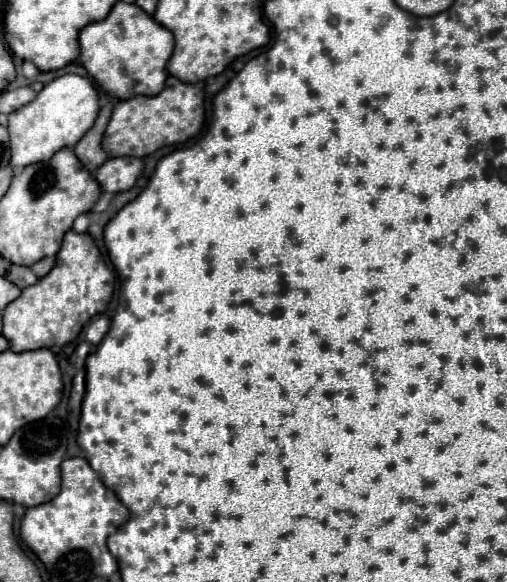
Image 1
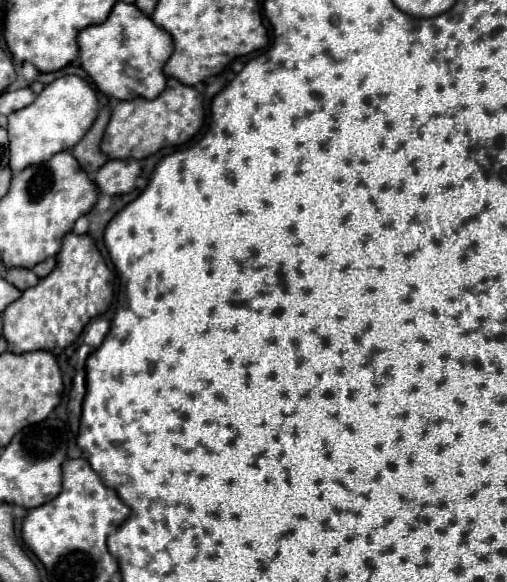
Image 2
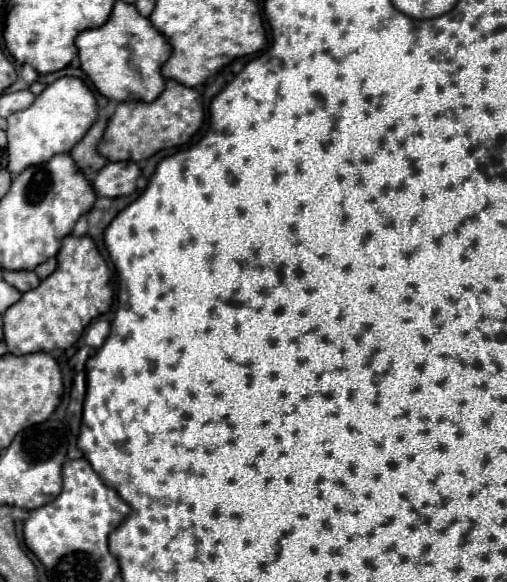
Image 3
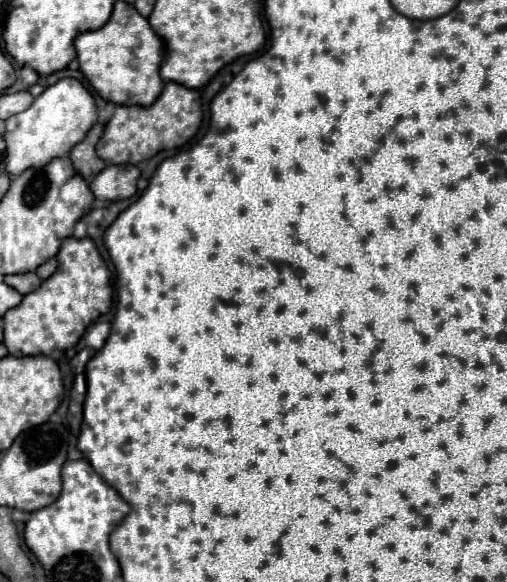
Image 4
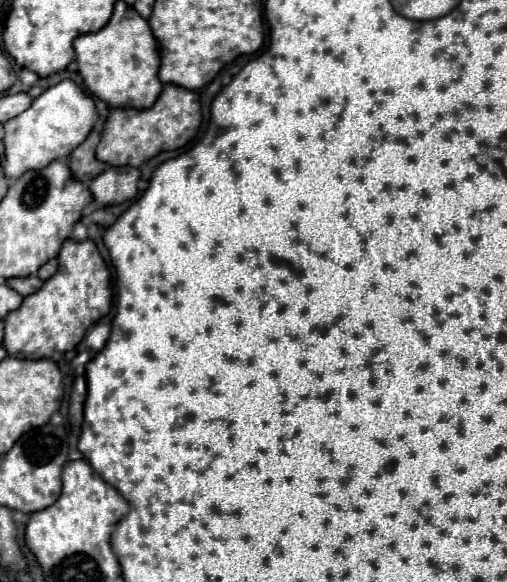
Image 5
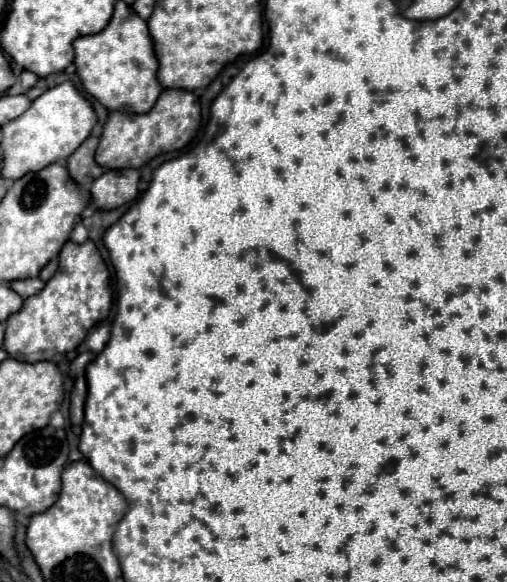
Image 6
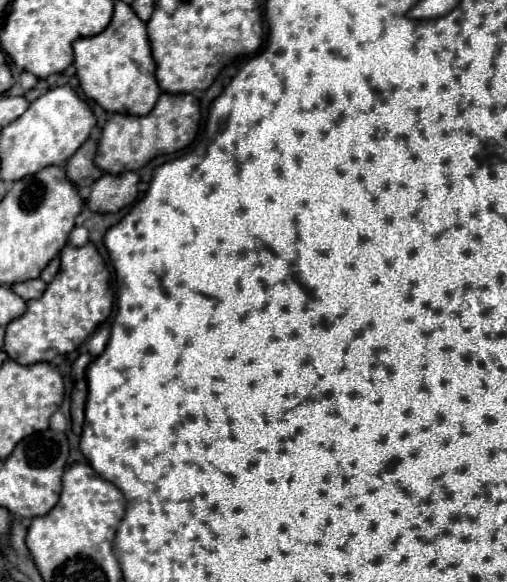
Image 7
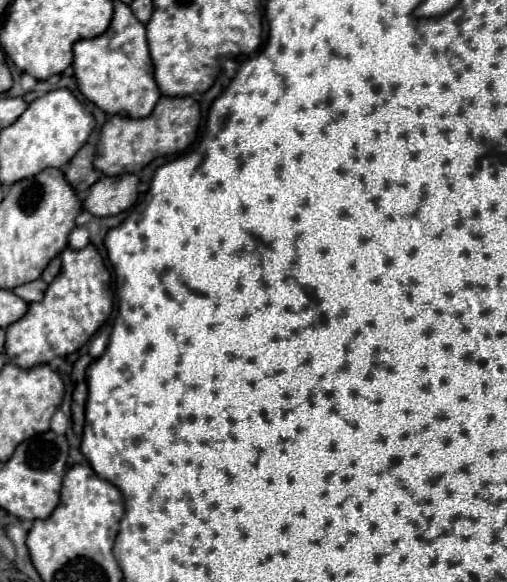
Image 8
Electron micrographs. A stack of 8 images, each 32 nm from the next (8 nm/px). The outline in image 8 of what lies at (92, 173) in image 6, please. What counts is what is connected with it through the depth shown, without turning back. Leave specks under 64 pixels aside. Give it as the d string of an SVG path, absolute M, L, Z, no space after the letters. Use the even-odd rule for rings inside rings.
M88 142L84 144L84 148L80 148L80 152L72 158L72 162L66 166L64 170L64 178L68 180L68 184L76 190L76 194L84 194L92 184L96 184L96 180L102 178L100 172L94 170L92 166L92 156L94 156L94 146Z

